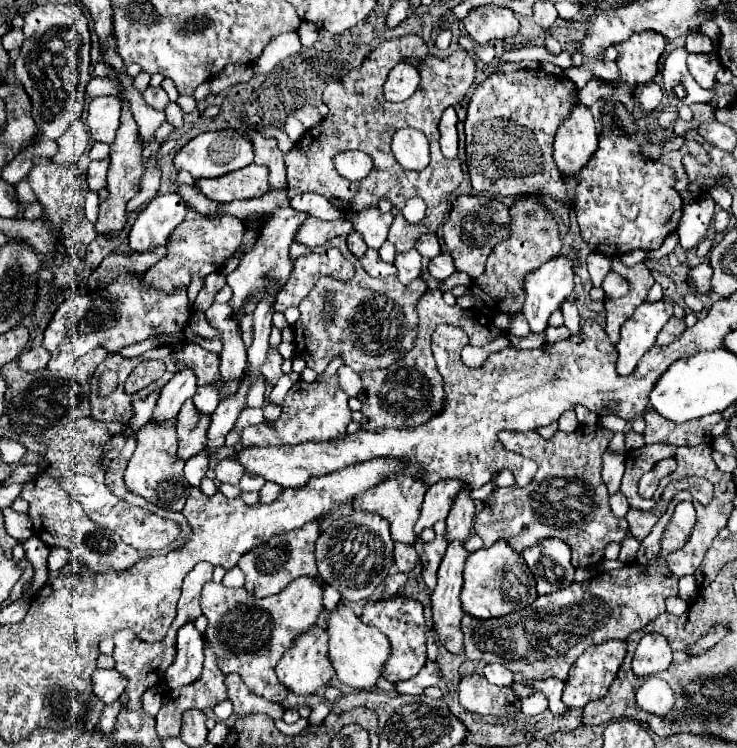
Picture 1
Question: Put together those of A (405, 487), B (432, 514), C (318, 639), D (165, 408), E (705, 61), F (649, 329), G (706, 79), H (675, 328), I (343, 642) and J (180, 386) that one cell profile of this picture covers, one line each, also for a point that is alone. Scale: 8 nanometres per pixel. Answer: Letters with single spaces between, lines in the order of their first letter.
A
B
C
D J
E G
F
H
I

